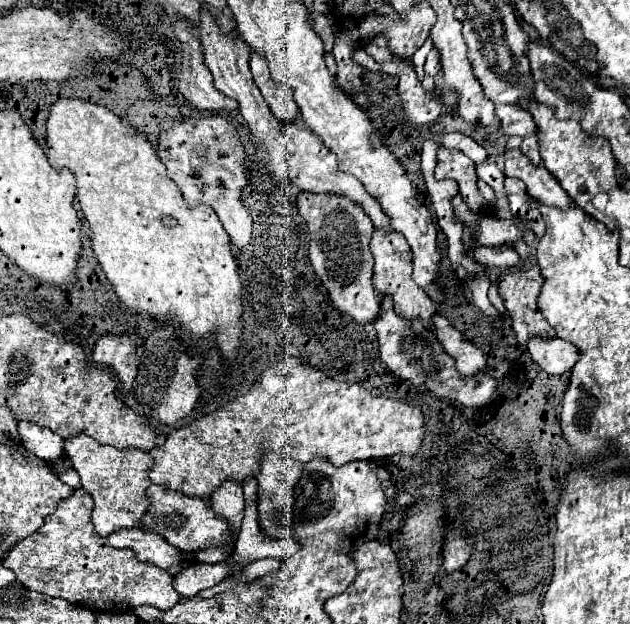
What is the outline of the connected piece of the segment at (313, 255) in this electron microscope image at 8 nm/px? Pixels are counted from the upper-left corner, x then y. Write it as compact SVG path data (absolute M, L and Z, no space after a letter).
M300 191L298 211L314 237L310 243L310 263L316 275L324 281L334 307L348 313L358 323L374 321L380 313L380 299L372 287L374 261L368 247L374 225L364 209L344 195Z

